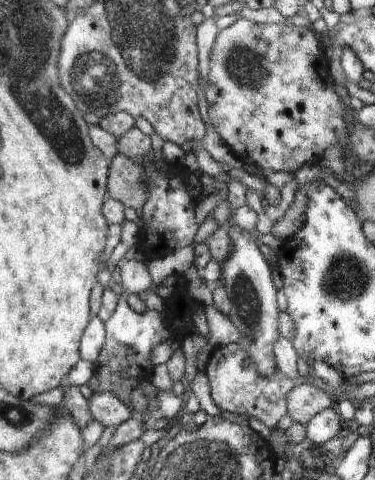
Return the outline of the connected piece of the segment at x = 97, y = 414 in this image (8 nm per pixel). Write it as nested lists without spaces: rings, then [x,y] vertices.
[[[87,393],[87,398],[92,418],[111,431],[134,416],[119,397],[110,393]]]

